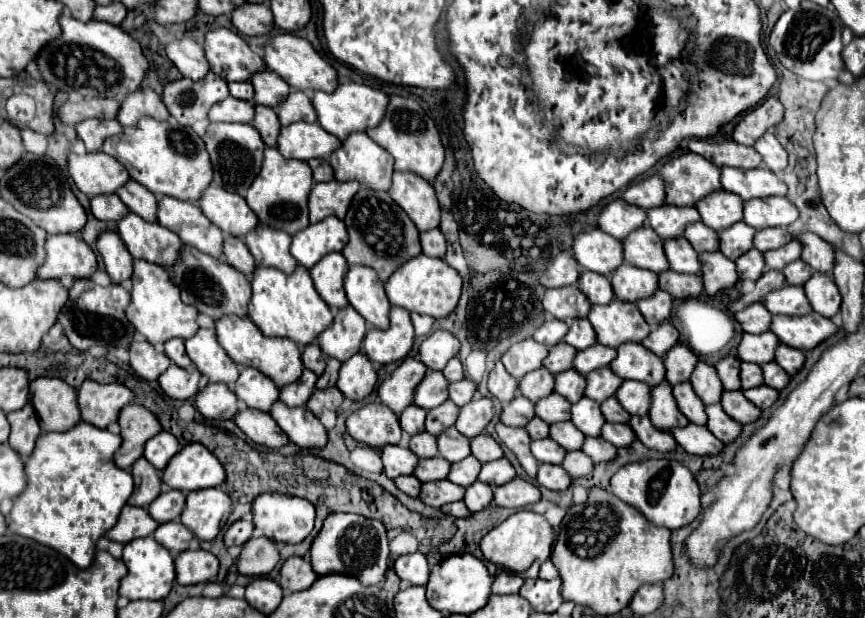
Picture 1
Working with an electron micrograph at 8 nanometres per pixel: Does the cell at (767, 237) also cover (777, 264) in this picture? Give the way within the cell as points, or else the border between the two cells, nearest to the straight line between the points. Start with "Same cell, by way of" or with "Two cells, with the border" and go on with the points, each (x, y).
Two cells, with the border (763, 253), (766, 253), (768, 250), (781, 248), (794, 238)

